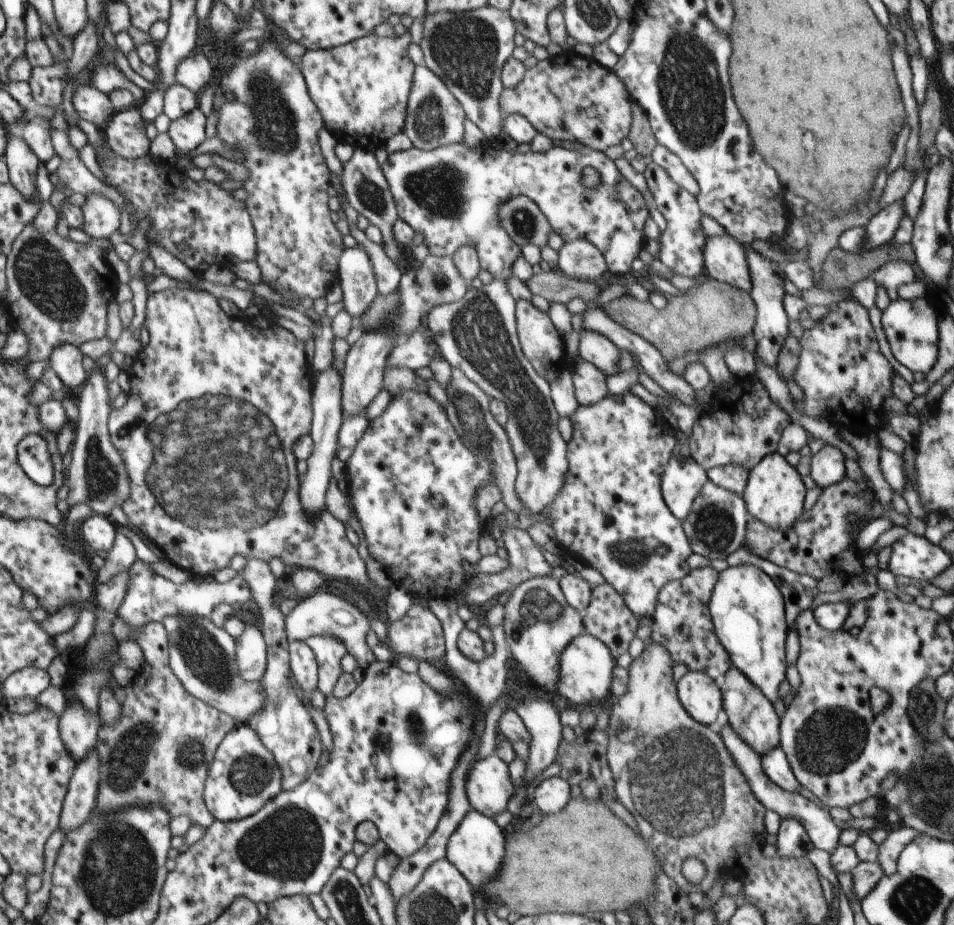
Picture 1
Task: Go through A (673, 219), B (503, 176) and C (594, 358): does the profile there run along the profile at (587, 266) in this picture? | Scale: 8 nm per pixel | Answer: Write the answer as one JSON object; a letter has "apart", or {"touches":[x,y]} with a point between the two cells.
{"A":"apart","B":{"touches":[595,247]},"C":"apart"}

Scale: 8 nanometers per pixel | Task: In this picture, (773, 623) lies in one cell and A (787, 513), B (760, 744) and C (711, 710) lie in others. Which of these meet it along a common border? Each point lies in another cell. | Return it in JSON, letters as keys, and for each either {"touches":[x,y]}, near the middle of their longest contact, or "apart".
{"A":"apart","B":{"touches":[758,689]},"C":"apart"}

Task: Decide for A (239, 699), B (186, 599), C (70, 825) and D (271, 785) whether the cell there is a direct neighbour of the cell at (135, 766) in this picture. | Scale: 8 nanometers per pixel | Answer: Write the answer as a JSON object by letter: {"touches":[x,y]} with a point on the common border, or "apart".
{"A":{"touches":[185,685]},"B":{"touches":[146,625]},"C":{"touches":[99,778]},"D":{"touches":[229,732]}}

